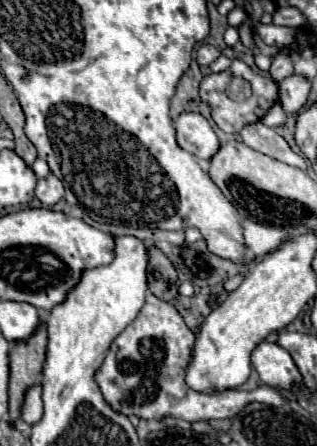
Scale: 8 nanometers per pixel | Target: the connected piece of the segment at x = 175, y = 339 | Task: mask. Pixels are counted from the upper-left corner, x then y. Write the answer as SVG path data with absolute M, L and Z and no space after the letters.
M147 294L145 306L137 318L113 340L103 364L97 368L97 386L105 402L125 416L137 416L143 420L181 418L189 424L197 420L221 420L233 418L249 402L265 402L271 406L283 406L287 400L271 386L259 386L257 390L215 390L213 394L201 394L189 390L185 382L185 366L193 358L195 334L187 328L179 310L153 294Z

